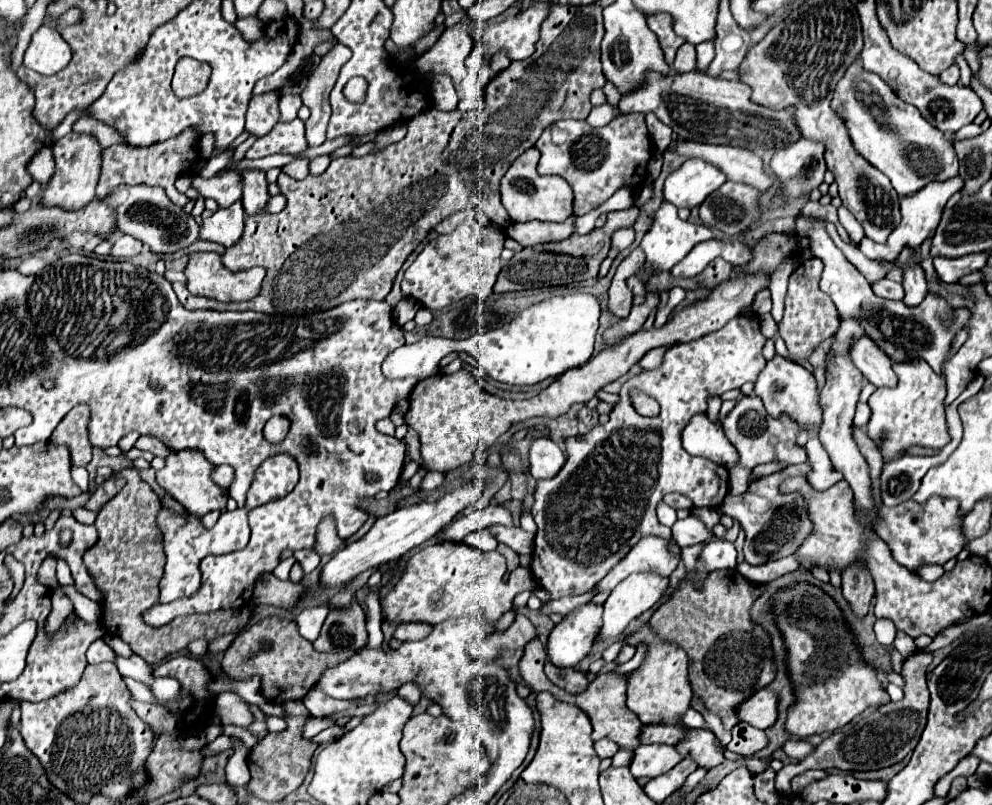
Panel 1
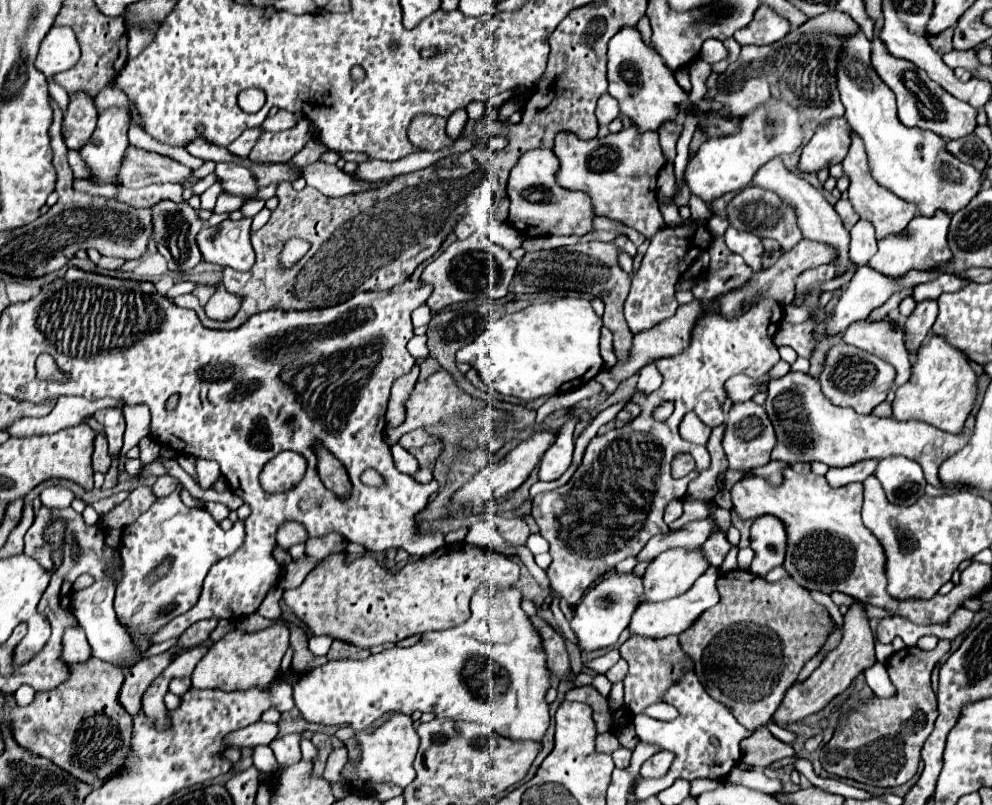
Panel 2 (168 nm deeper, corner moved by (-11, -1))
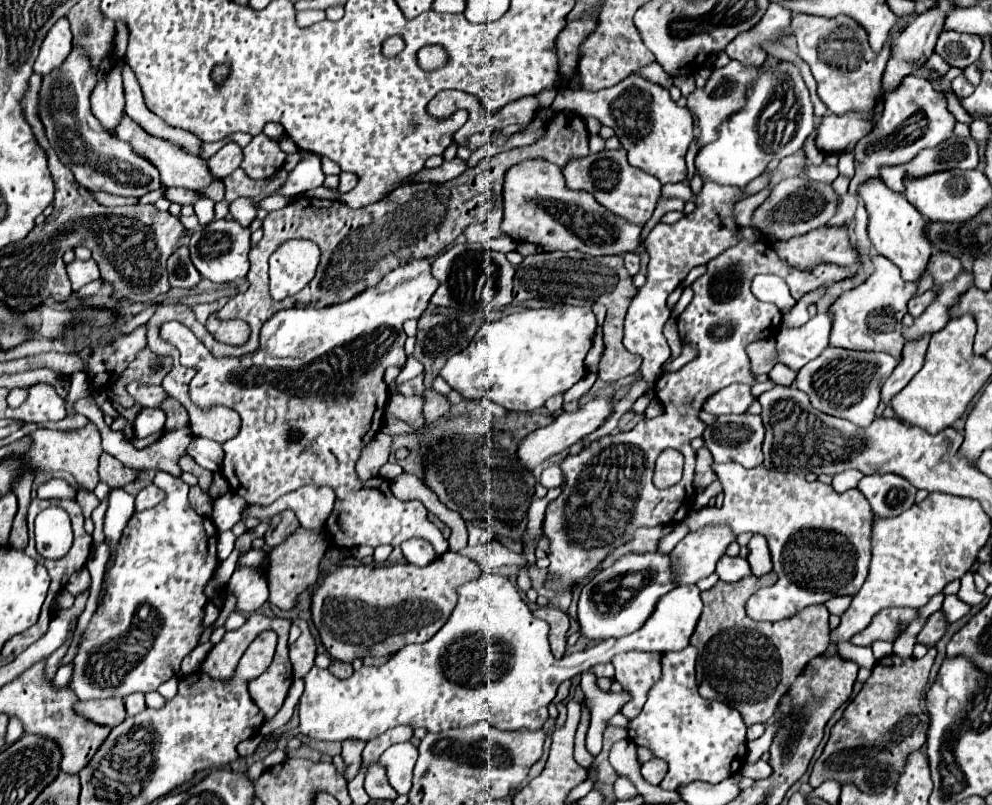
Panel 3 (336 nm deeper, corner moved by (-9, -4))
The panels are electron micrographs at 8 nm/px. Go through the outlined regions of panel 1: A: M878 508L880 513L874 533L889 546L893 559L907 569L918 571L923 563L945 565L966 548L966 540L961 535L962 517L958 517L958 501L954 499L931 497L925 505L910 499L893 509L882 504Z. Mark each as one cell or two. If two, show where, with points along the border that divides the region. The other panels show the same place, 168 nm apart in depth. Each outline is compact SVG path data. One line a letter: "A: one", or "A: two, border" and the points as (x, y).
A: one

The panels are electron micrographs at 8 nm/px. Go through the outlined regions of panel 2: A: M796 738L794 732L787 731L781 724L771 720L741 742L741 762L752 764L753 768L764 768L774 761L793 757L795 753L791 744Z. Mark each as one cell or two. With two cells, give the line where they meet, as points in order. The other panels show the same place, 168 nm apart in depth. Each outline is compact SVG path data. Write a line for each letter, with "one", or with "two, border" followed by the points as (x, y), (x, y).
A: two, border (765, 725), (779, 740), (790, 744)

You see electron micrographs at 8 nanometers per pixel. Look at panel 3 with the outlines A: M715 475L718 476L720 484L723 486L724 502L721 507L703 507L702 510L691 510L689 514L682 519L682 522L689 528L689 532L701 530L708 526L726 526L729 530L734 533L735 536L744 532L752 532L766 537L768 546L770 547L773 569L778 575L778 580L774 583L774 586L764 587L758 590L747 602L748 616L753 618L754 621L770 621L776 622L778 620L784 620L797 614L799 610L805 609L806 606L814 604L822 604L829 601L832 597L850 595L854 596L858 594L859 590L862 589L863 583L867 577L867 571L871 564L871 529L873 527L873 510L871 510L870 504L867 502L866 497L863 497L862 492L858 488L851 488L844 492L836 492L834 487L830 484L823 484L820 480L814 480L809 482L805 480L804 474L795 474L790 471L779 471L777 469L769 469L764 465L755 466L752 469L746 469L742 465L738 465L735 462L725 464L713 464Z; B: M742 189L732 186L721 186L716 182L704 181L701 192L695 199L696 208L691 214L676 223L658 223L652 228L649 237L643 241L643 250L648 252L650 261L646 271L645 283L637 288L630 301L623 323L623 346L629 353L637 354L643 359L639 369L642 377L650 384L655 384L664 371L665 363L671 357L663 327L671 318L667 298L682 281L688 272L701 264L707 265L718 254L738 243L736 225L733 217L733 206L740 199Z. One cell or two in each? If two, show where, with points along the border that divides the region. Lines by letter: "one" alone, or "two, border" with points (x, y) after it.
A: one
B: one

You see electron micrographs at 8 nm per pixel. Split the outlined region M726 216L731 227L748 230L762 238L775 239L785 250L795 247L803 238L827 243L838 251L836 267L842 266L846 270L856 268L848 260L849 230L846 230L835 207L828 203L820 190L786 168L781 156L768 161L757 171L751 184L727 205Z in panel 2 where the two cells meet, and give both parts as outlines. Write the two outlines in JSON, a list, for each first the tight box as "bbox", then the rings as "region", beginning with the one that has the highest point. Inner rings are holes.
[{"bbox":[751,156,855,270],"region":[[[781,156],[775,157],[764,164],[756,175],[752,178],[751,186],[757,186],[768,189],[780,196],[784,203],[790,205],[797,215],[797,225],[803,238],[827,243],[835,247],[838,251],[838,257],[835,266],[842,266],[846,270],[855,269],[855,265],[848,260],[848,251],[850,244],[849,230],[846,230],[845,224],[836,213],[835,207],[828,203],[822,192],[815,189],[806,179],[799,177],[793,171],[784,166]]]},{"bbox":[726,185,803,250],"region":[[[751,185],[743,188],[727,205],[726,216],[730,220],[731,227],[748,230],[762,238],[775,239],[785,250],[795,247],[803,239],[797,225],[797,215],[794,209],[784,203],[780,196],[766,188]]]}]

